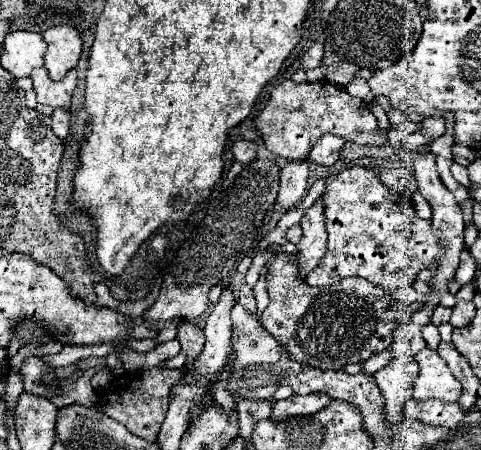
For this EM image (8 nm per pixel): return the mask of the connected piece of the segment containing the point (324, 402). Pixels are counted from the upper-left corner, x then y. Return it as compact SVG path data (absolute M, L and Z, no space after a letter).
M308 394L308 396L292 396L288 400L278 400L272 404L272 414L270 420L274 424L286 422L290 418L298 418L298 416L310 416L316 414L318 410L326 408L330 404L328 396L322 394Z

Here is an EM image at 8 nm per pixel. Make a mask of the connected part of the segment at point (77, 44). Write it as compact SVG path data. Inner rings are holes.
M61 24L46 30L44 40L48 42L48 50L44 54L46 70L52 80L62 80L68 70L72 70L82 52L82 40L73 26Z

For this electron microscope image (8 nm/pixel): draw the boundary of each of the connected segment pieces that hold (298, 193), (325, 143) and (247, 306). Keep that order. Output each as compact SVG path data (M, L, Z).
M302 160L302 162L286 164L280 176L280 190L278 190L276 204L282 210L294 208L304 198L306 186L308 186L308 162Z
M326 134L326 136L322 136L322 138L314 144L314 148L310 150L308 160L310 160L312 164L316 164L316 166L326 166L326 168L330 168L330 166L336 164L342 146L344 146L344 140L342 140L342 138Z
M244 284L244 286L240 288L240 292L238 292L238 304L240 304L246 312L250 312L250 314L256 312L256 298L254 298L252 286Z

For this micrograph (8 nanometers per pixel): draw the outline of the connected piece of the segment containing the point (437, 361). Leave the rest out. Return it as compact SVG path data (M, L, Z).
M422 350L418 354L420 374L414 386L414 400L422 402L428 398L438 398L442 402L456 402L462 394L460 382L452 376L448 364L432 350Z

